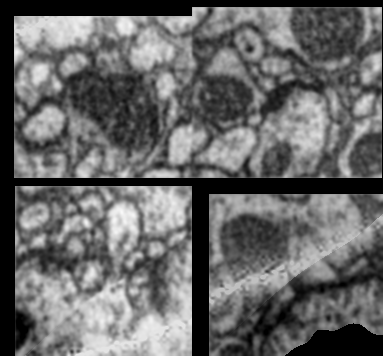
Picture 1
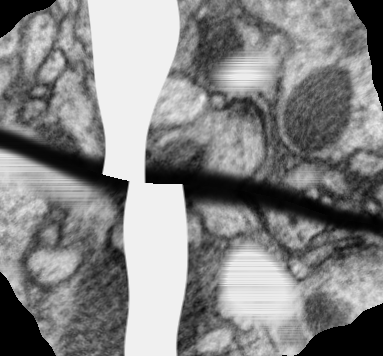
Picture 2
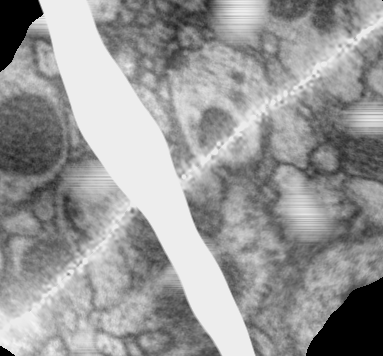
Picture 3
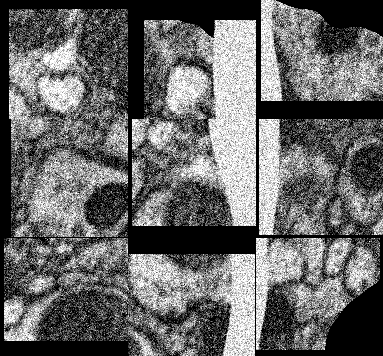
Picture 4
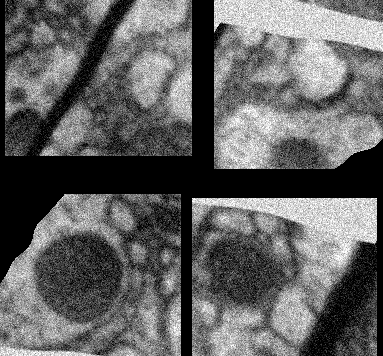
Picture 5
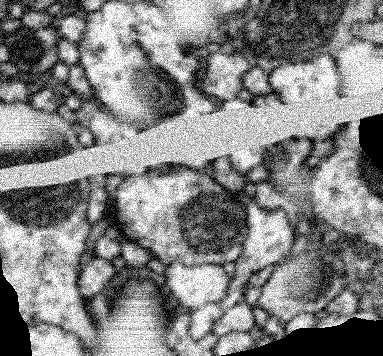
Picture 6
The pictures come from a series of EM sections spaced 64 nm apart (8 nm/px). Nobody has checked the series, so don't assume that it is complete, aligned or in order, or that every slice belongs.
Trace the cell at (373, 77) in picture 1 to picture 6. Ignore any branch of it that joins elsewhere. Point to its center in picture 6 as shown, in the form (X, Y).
(107, 132)

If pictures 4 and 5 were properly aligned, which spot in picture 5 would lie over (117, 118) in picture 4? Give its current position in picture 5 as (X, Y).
(104, 127)

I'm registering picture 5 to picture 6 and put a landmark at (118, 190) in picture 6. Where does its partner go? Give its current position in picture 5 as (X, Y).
(122, 347)

